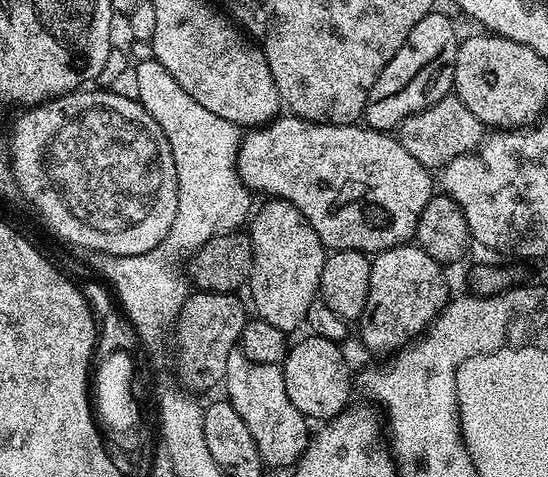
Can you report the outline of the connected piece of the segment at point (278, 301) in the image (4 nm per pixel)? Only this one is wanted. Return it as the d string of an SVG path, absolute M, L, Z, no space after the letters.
M272 198L264 203L250 220L252 273L246 288L252 291L255 315L292 334L307 321L310 302L318 298L326 249L318 230L290 202Z

